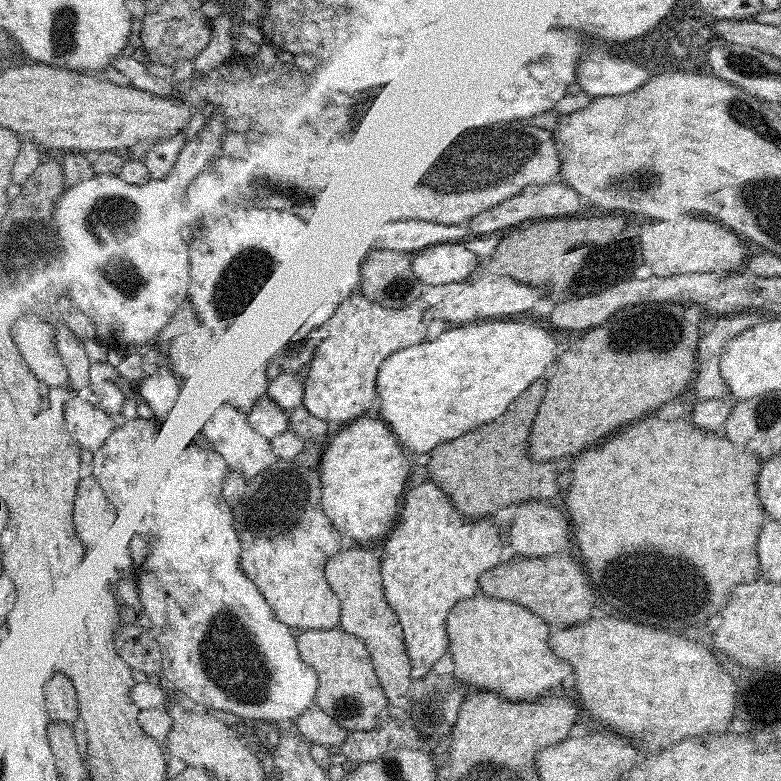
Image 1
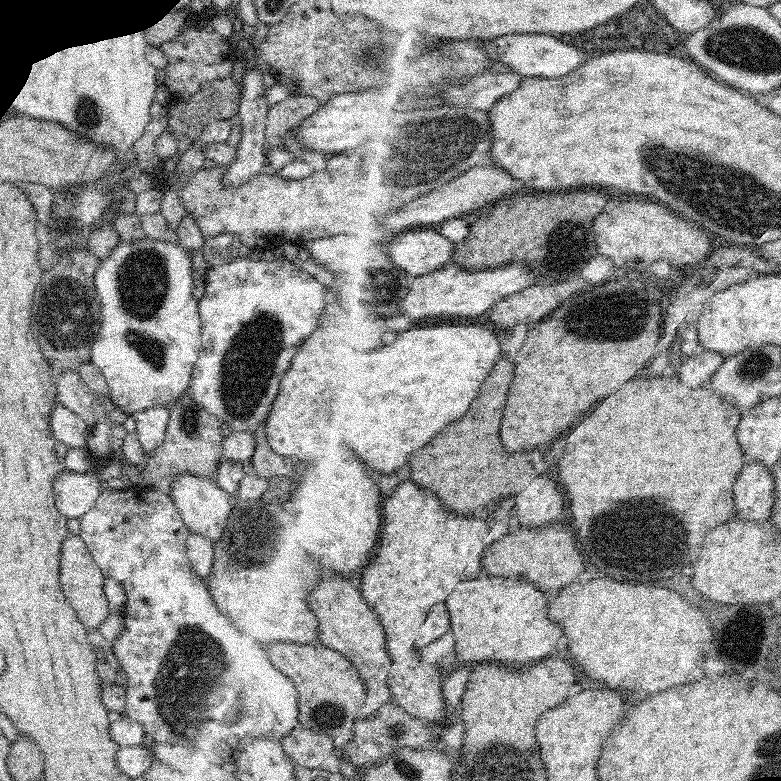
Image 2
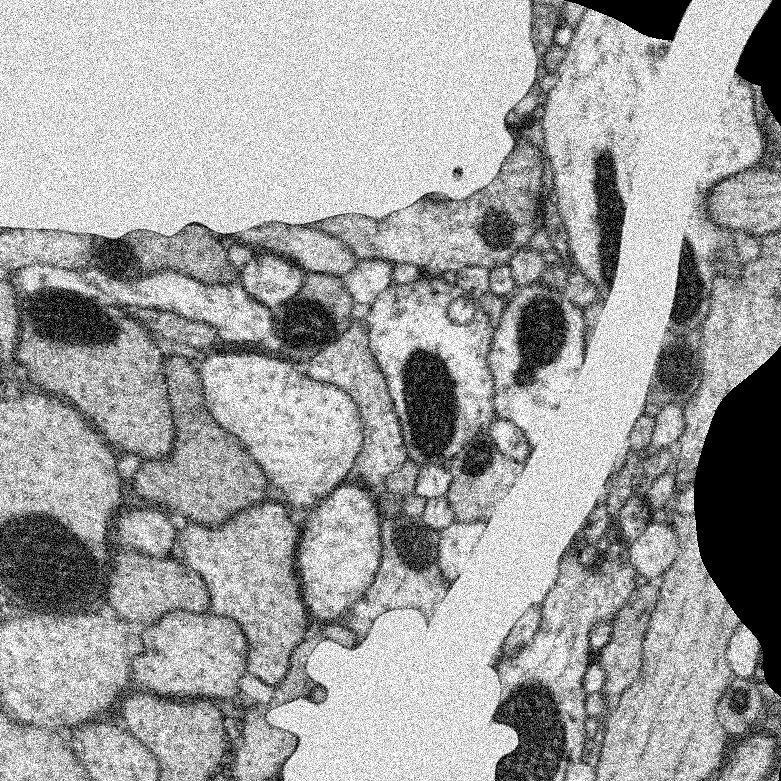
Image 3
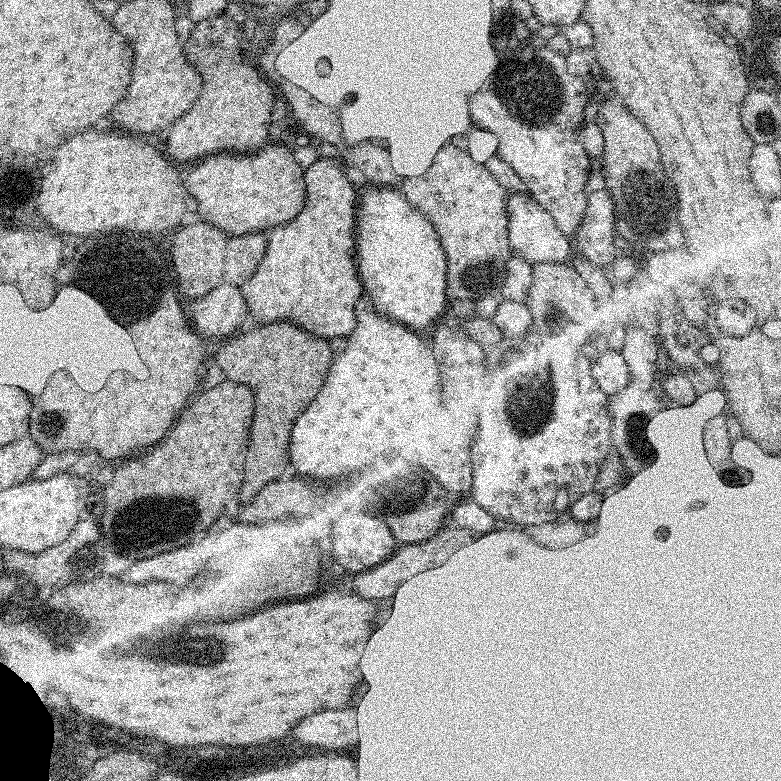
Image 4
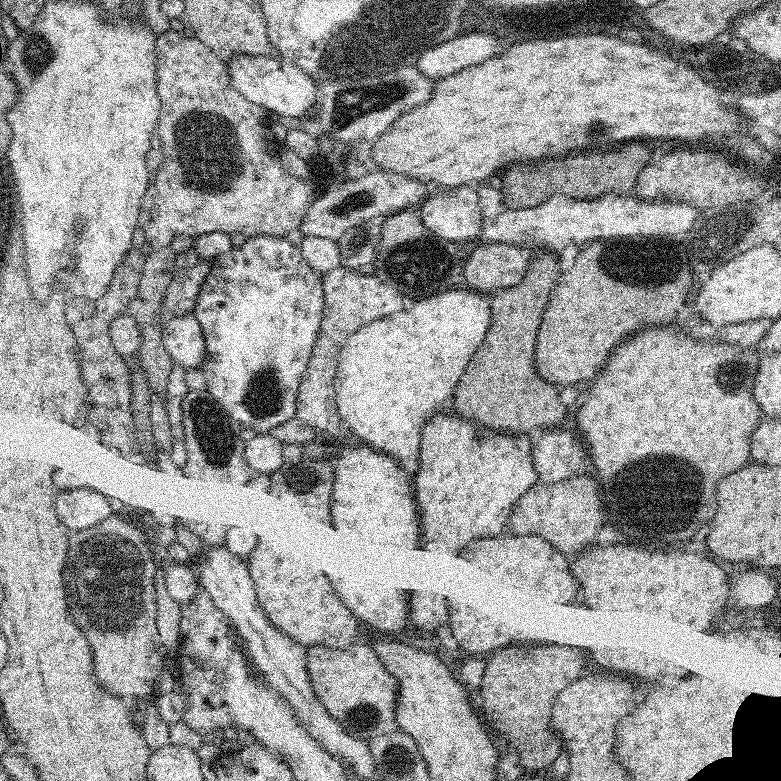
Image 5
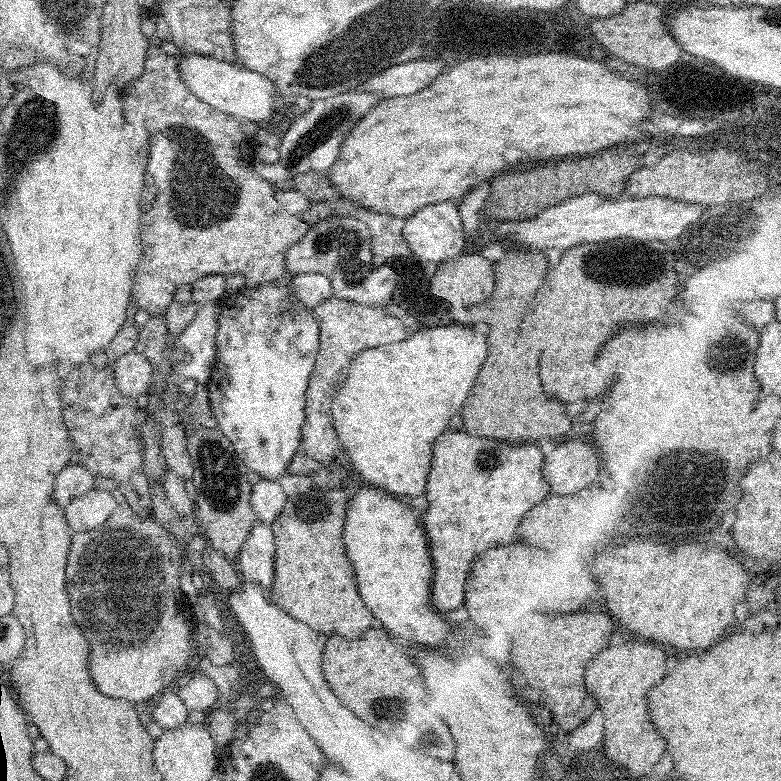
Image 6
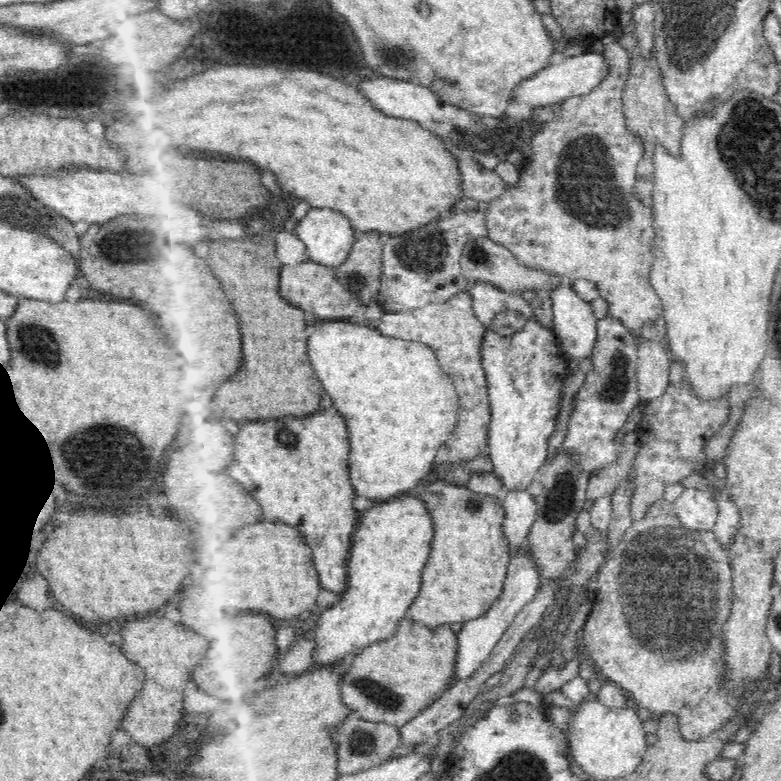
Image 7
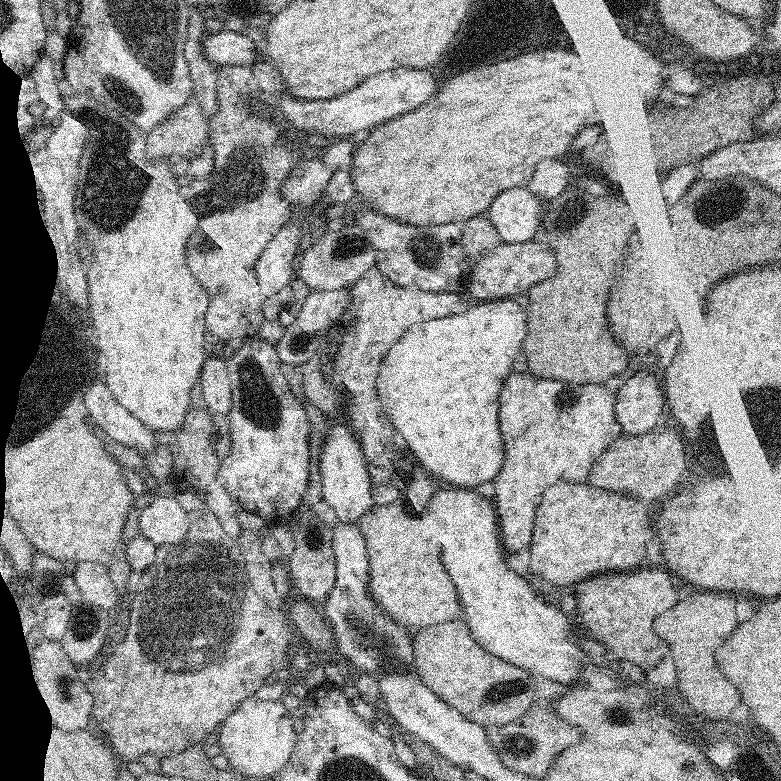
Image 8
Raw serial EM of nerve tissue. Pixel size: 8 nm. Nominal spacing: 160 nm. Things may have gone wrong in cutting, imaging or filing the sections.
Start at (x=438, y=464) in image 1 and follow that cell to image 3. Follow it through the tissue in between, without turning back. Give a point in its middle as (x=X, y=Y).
(x=210, y=476)

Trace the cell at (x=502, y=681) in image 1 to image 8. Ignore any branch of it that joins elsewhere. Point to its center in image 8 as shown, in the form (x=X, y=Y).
(x=582, y=530)

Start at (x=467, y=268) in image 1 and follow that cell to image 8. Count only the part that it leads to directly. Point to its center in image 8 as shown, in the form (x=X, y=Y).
(x=516, y=212)

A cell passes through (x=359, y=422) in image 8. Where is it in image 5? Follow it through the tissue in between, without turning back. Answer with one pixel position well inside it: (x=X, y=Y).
(x=353, y=301)

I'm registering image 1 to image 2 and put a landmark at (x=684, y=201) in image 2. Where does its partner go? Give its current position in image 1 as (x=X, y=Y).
(x=737, y=205)

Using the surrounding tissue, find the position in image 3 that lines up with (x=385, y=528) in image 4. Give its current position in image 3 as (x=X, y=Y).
(x=289, y=285)

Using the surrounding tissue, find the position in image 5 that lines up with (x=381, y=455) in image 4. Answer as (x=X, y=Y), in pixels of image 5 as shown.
(x=406, y=315)

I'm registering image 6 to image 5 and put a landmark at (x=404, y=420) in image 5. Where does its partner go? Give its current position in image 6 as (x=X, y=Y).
(x=405, y=452)

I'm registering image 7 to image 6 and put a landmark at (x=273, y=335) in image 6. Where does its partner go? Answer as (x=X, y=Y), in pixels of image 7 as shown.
(x=515, y=332)

